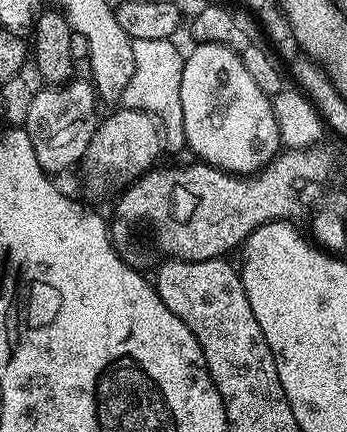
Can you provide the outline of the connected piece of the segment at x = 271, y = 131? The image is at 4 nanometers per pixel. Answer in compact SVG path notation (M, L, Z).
M202 42L184 55L183 80L179 80L179 100L183 100L183 132L186 147L198 154L202 163L226 170L229 174L248 176L272 161L282 149L279 126L273 115L270 95L264 94L243 68L240 53L223 43Z

